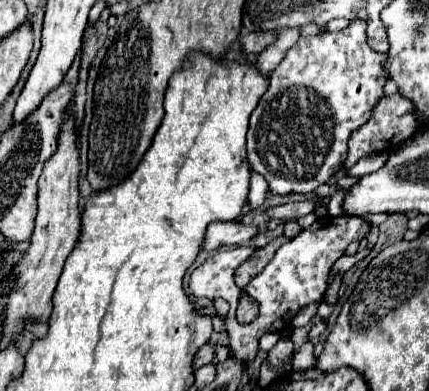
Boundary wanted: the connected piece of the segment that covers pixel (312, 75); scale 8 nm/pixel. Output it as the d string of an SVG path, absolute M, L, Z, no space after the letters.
M353 20L349 28L339 32L301 36L271 74L269 90L253 110L247 132L249 166L267 180L269 194L309 194L343 168L351 134L371 118L373 108L383 98L383 86L389 80L389 72L385 72L387 56L369 48L366 30L366 22Z

